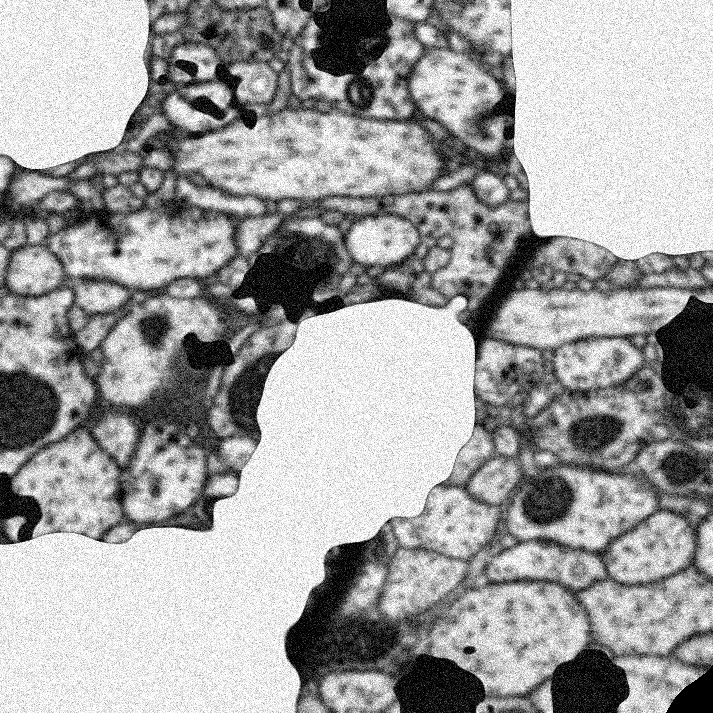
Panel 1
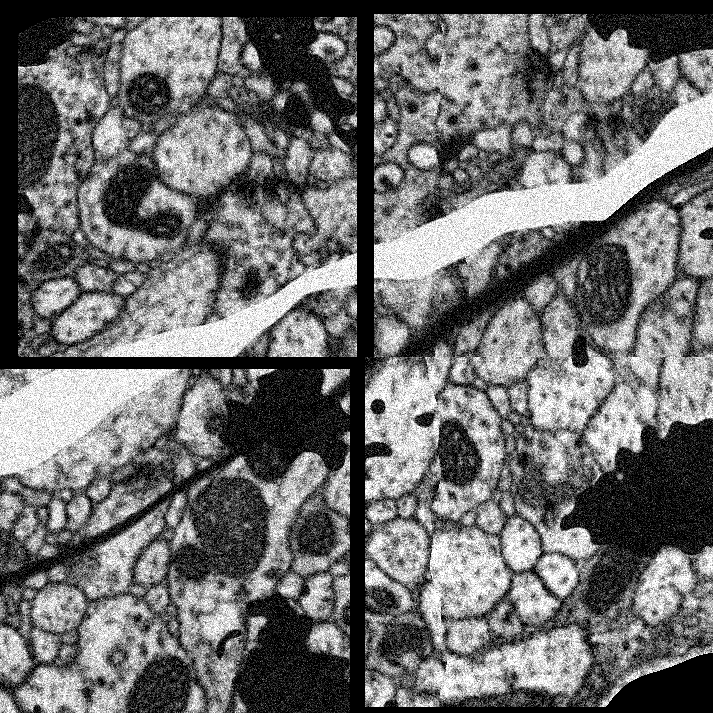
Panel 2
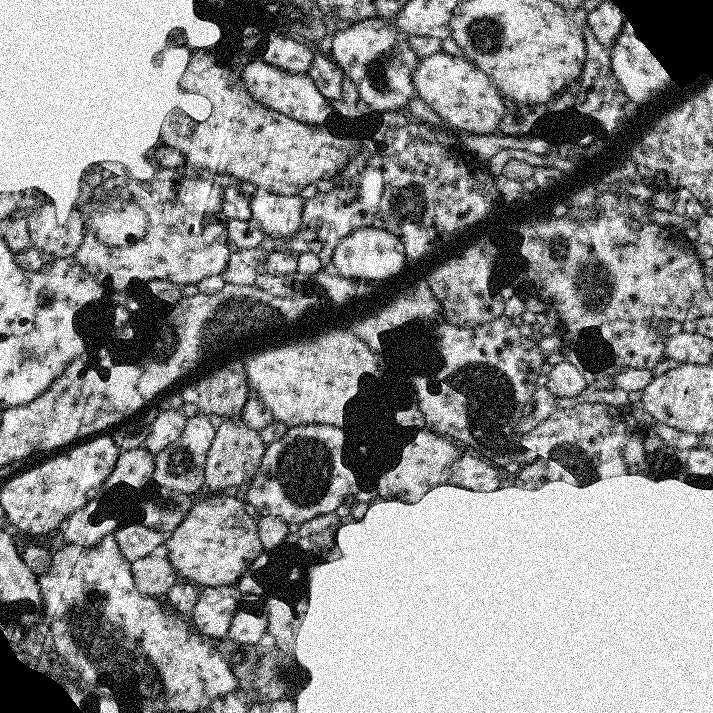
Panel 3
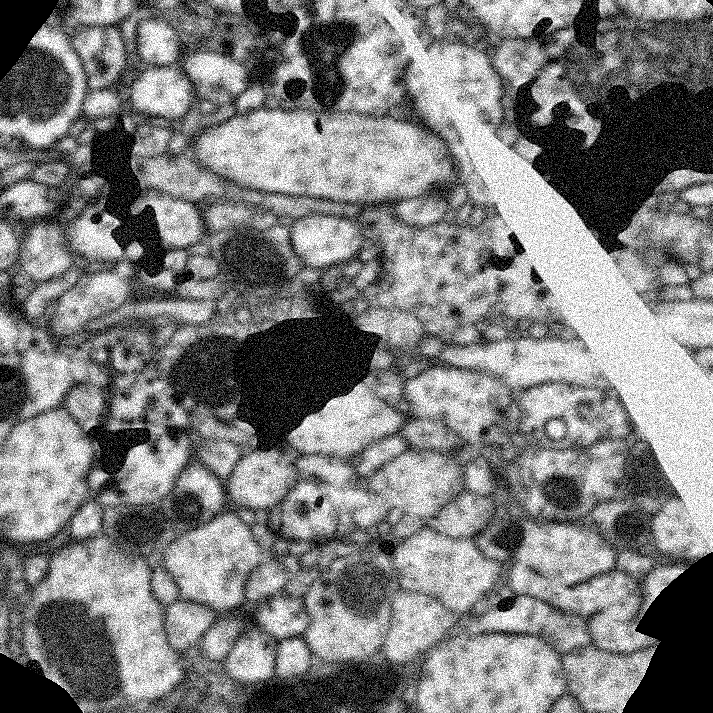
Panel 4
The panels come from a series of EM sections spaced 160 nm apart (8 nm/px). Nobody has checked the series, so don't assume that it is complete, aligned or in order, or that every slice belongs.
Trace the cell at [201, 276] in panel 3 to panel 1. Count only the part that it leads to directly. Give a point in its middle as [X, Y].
[150, 248]

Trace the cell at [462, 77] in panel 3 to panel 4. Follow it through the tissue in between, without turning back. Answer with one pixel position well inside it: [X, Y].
[462, 88]

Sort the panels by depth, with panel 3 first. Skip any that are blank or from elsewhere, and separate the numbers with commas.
3, 2, 1, 4

